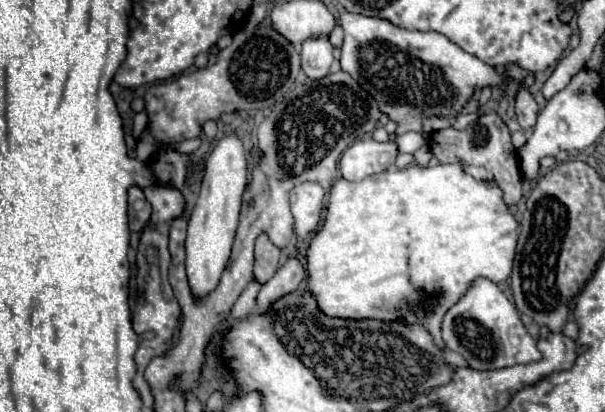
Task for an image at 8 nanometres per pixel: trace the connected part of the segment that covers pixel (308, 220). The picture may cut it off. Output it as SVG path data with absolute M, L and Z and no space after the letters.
M300 183L290 191L290 207L294 215L294 229L300 237L300 241L314 233L320 223L320 211L322 211L322 199L324 189L318 183Z

